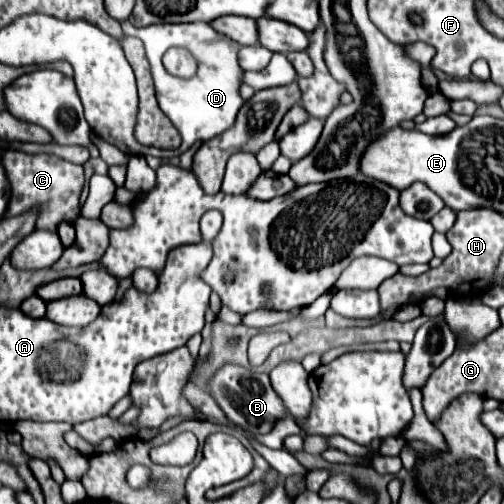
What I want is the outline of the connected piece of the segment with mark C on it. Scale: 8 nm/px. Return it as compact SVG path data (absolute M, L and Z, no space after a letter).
M5 152L3 168L11 182L11 202L9 214L21 214L21 210L29 210L33 202L45 202L45 214L37 220L37 228L57 230L61 220L75 222L79 218L79 194L83 188L83 168L79 164L67 162L53 154L25 154L25 152Z

